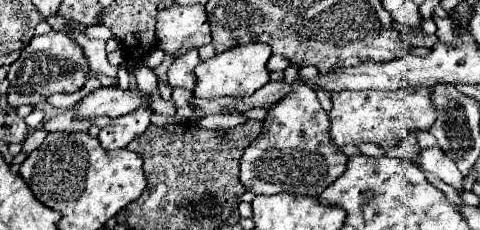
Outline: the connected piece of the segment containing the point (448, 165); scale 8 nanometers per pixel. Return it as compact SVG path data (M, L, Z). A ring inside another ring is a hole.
M439 147L421 149L419 151L419 159L421 159L421 167L425 171L429 171L437 179L441 179L441 181L445 181L445 183L461 189L461 183L463 183L461 171L457 169L457 165Z

